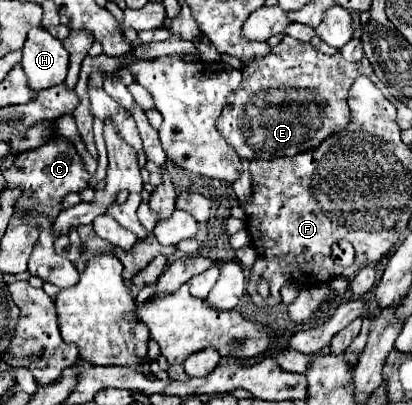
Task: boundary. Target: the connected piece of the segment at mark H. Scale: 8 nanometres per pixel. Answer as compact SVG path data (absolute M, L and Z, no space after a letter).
M31 28L23 46L23 72L31 90L57 86L67 76L69 54L45 28Z

